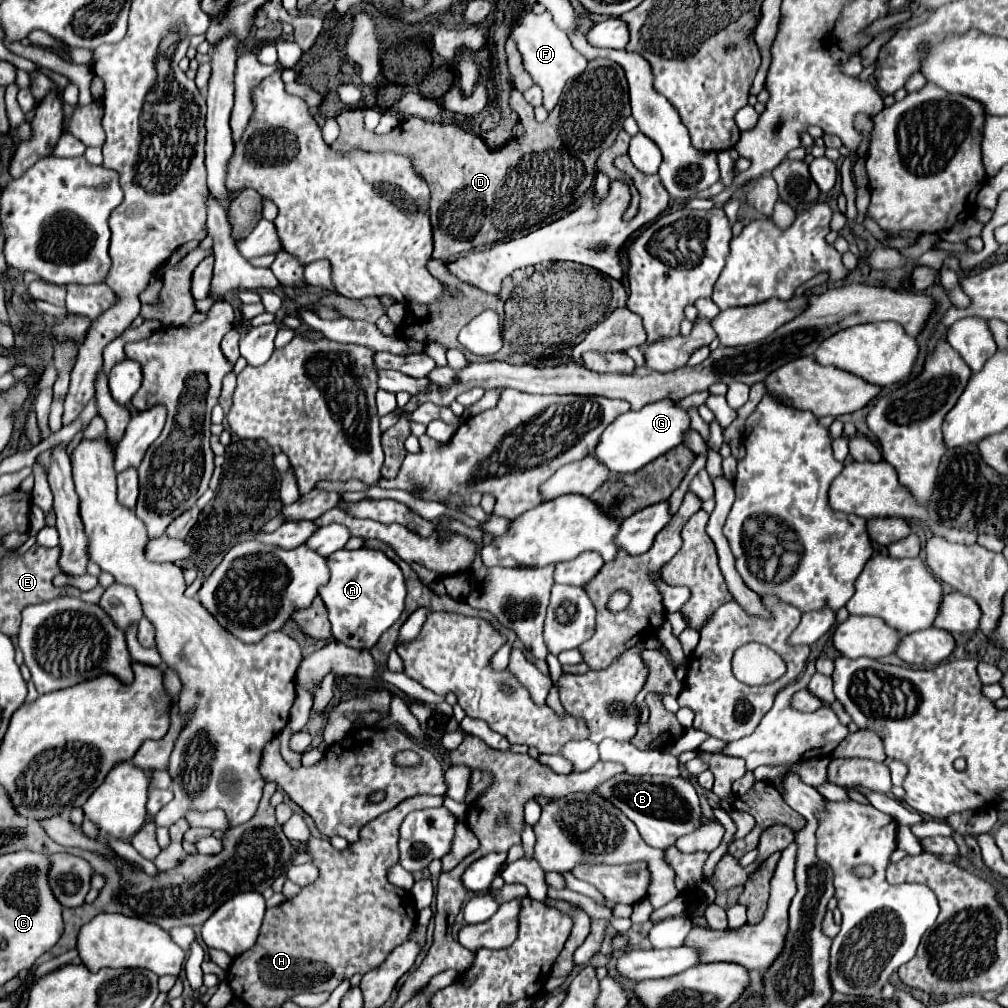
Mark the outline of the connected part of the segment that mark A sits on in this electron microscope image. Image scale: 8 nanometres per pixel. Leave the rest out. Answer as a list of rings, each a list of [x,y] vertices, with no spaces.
[[[359,548],[359,550],[339,550],[327,558],[331,578],[329,582],[319,590],[319,596],[323,598],[327,610],[329,610],[329,622],[335,640],[353,646],[353,648],[373,648],[373,644],[381,638],[381,634],[401,616],[403,602],[405,602],[405,580],[399,570],[399,566],[389,560],[383,552],[371,550],[371,548]]]

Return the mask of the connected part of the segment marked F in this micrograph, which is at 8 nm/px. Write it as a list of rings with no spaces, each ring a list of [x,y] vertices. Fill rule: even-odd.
[[[548,11],[542,14],[523,12],[519,22],[517,22],[517,28],[514,26],[512,29],[515,30],[511,32],[511,38],[517,40],[519,52],[523,56],[525,70],[533,76],[535,84],[539,84],[543,88],[543,106],[545,106],[547,112],[551,112],[557,106],[567,80],[577,76],[577,74],[583,74],[587,60],[581,52],[577,52],[571,46],[569,36],[563,30],[557,28],[552,15]]]

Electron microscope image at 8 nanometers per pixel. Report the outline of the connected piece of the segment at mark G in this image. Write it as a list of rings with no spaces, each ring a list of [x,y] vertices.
[[[665,398],[651,402],[641,410],[629,410],[619,416],[601,436],[601,442],[595,448],[595,456],[607,464],[611,472],[635,472],[653,462],[655,458],[667,454],[675,446],[683,444],[685,434],[691,430],[689,414],[685,408],[677,406],[675,400]]]

